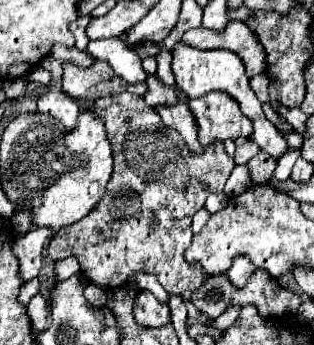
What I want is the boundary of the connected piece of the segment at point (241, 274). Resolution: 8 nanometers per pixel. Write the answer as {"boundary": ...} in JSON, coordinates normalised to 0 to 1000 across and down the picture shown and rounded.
{"boundary":[[[755,742],[742,754],[742,771],[723,783],[723,806],[736,812],[774,812],[774,817],[742,817],[748,835],[780,835],[793,800],[812,788],[812,771],[780,748],[780,742]]]}

